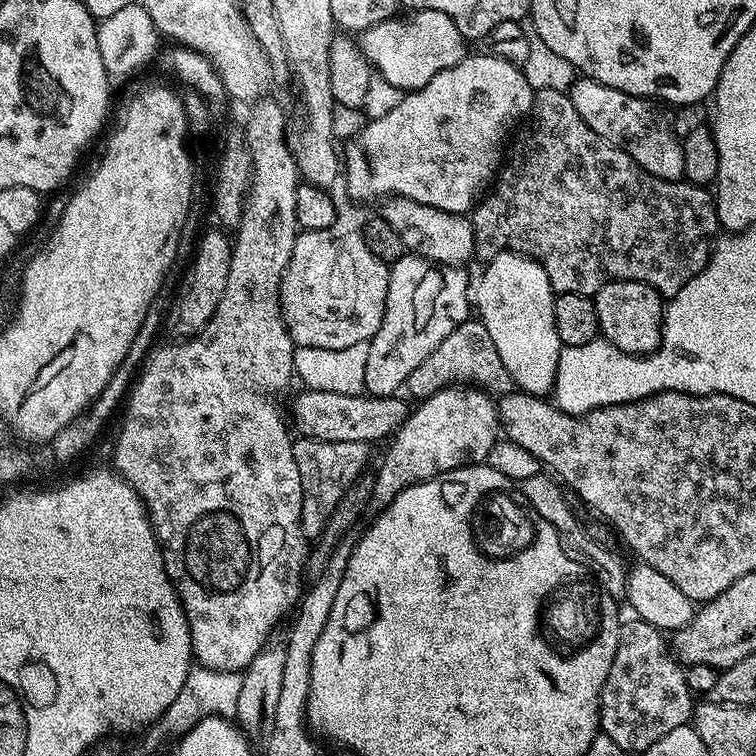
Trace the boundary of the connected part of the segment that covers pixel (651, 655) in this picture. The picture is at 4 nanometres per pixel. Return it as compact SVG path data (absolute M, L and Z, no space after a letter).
M631 619L621 623L618 650L614 650L614 662L610 662L610 674L606 674L606 682L602 686L600 732L618 742L622 750L630 754L643 754L647 748L654 746L654 742L658 742L658 738L670 734L670 730L678 730L678 726L693 719L694 693L686 686L684 668L670 651L665 633L650 622Z

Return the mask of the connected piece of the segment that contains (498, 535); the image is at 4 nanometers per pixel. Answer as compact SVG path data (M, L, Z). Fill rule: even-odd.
M512 483L509 488L484 488L484 492L472 500L472 508L468 508L468 540L472 540L476 556L492 564L508 564L508 560L516 560L516 556L524 556L524 552L536 548L543 521L542 514L526 502L526 494L519 483Z

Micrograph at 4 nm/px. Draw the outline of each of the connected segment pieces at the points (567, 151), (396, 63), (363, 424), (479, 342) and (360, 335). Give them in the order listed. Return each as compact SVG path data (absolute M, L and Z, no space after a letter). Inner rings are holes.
M536 92L527 124L528 129L517 138L516 145L511 145L510 155L490 191L470 213L475 255L481 256L481 261L492 260L503 252L517 252L539 262L550 278L553 292L590 297L611 280L637 280L671 298L708 265L718 236L718 221L716 202L707 187L663 180L642 170L630 154L615 148L582 122L567 92Z
M412 10L378 22L362 33L358 43L379 79L401 90L426 86L434 74L454 66L466 55L466 41L458 26L438 10Z
M301 391L301 396L292 404L292 420L301 437L326 442L362 442L372 440L387 441L398 431L407 419L410 408L400 401L399 395L369 396L361 394L334 394L333 392Z
M469 318L460 324L438 345L438 348L414 369L406 385L406 392L415 398L434 395L438 390L453 386L475 386L489 394L503 394L513 391L510 370L502 362L490 333L479 319Z
M301 231L297 235L294 242L294 250L290 254L290 262L284 271L284 278L280 283L280 308L283 310L284 321L288 327L288 333L296 348L305 348L306 346L314 346L322 350L342 350L346 346L354 346L355 344L363 344L372 339L372 335L378 330L378 326L382 326L382 318L386 310L386 300L388 294L388 274L389 265L383 264L378 258L374 258L374 254L370 254L370 246L366 246L363 235L356 236L335 236L335 231L326 232L309 232Z

